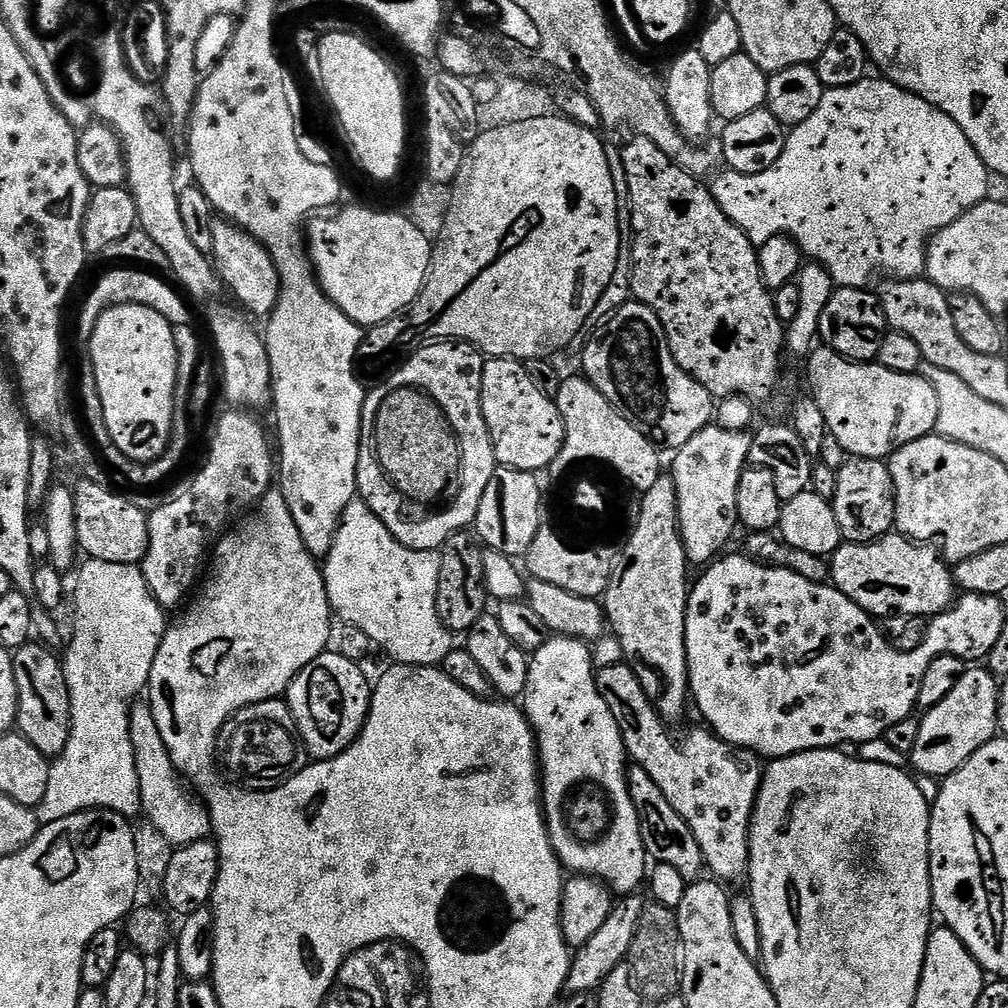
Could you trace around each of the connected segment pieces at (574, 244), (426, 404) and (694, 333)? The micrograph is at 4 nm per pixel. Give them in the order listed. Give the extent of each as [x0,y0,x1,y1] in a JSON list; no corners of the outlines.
[[356,114,618,386],[374,388,460,504],[620,135,786,402]]

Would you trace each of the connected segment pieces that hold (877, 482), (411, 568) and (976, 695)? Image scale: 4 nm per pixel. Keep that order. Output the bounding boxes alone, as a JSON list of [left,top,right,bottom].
[[831,456,896,544],[323,498,454,668],[910,666,1000,778]]

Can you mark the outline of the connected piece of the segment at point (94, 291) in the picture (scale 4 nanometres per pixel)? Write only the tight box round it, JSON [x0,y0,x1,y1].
[80,266,194,342]

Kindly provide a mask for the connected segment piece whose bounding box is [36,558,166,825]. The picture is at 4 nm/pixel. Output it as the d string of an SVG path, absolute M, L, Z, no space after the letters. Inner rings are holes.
M85 559L79 567L75 569L76 589L70 592L70 608L72 604L72 641L68 644L68 653L62 656L64 665L64 677L66 686L70 694L70 738L62 750L62 754L55 757L50 764L50 786L46 786L46 795L42 797L42 802L36 807L36 817L41 825L50 822L58 822L62 818L70 818L70 814L79 812L89 812L91 808L105 808L111 812L117 812L129 818L141 815L140 806L140 783L138 782L138 766L134 758L134 742L130 742L130 718L129 711L137 699L136 696L145 691L150 678L150 670L154 670L154 657L158 655L158 646L162 646L162 638L166 631L164 624L165 609L161 608L159 602L150 594L150 586L146 586L144 570L140 564L123 564L122 562L102 562L101 560Z

